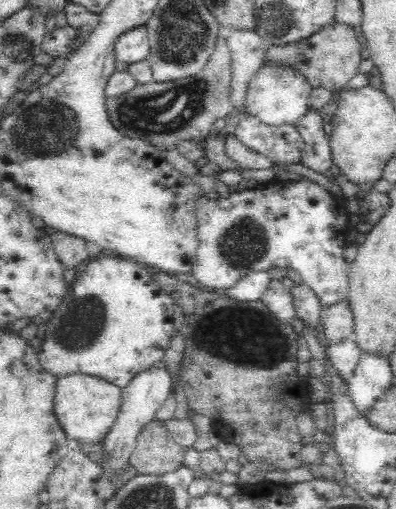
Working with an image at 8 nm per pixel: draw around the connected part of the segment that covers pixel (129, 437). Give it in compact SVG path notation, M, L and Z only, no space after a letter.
M153 362L147 370L139 370L129 382L127 386L122 388L122 403L120 411L114 425L111 426L109 432L105 435L102 443L103 470L113 471L119 468L125 468L130 462L132 447L135 446L136 438L142 431L142 428L153 419L156 418L156 412L161 408L161 404L171 394L171 376L169 370L165 368L165 364L161 362Z

